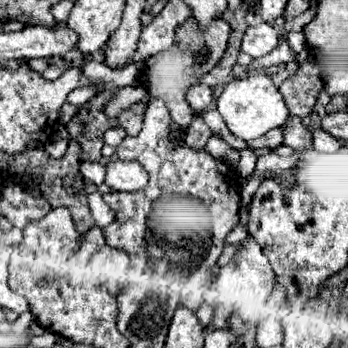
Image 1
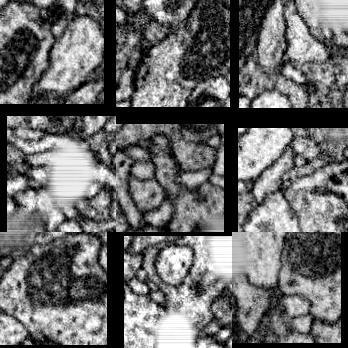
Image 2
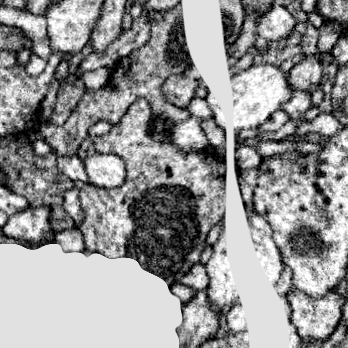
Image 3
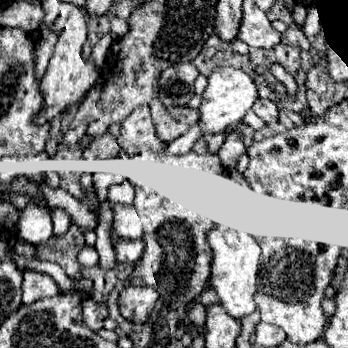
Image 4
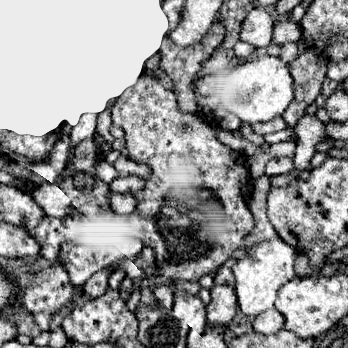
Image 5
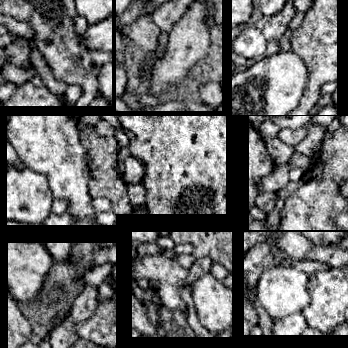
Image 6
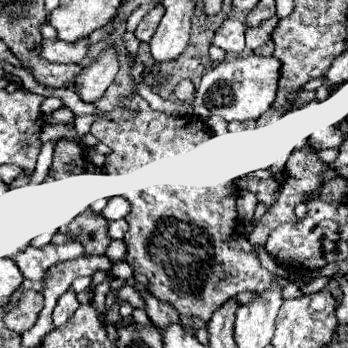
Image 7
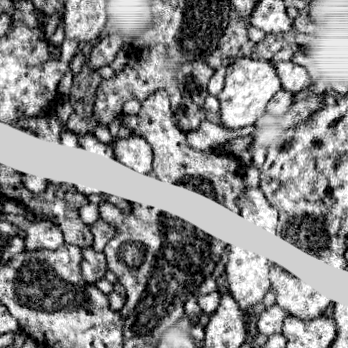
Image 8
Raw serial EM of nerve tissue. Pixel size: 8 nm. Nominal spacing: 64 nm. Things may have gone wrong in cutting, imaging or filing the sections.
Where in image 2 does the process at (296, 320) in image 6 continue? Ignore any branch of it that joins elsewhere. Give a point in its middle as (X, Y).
(295, 306)

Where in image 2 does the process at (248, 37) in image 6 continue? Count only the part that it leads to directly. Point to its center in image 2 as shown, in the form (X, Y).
(302, 47)

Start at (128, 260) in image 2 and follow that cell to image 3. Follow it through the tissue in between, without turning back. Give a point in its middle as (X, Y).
(68, 245)

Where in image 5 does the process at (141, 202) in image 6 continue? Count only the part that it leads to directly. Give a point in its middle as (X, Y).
(122, 205)

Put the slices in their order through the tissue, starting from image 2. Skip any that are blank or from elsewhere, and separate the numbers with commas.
2, 4, 8, 3, 1, 5, 7, 6

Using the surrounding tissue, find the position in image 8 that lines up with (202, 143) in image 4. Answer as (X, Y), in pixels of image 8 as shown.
(214, 148)

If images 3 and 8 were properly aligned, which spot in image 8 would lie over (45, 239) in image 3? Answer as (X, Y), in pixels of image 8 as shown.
(70, 256)

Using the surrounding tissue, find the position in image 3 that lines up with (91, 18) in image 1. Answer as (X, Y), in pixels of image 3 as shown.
(75, 13)

